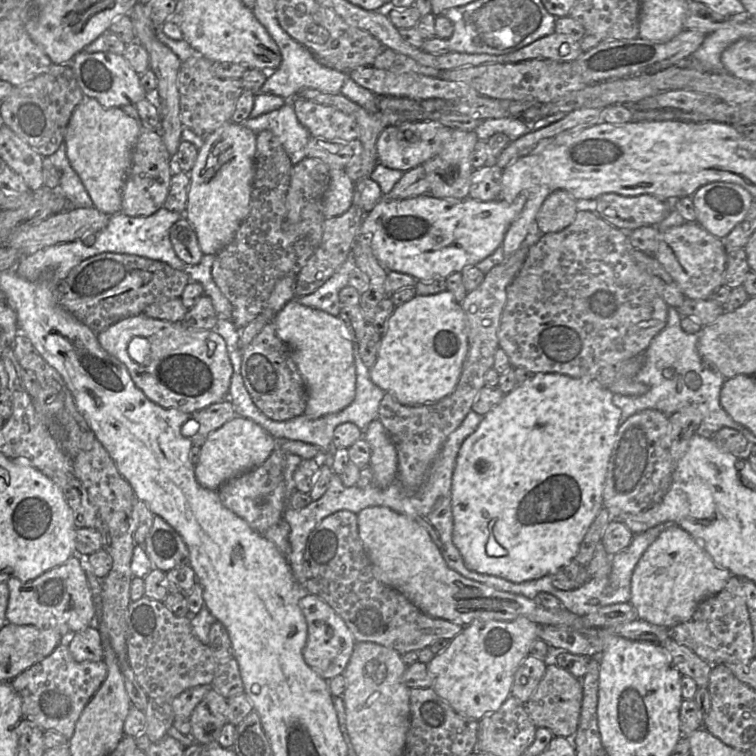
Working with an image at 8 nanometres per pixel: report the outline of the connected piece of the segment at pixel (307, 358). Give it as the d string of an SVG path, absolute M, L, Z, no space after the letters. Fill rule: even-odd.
M297 298L288 302L274 317L276 333L291 350L292 358L306 389L305 416L317 419L337 413L355 398L356 366L353 340L340 317L301 305Z

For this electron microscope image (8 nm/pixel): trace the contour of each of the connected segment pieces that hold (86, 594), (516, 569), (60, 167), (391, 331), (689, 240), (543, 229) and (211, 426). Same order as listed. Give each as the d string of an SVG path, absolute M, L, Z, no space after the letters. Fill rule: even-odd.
M78 554L34 580L21 582L12 577L6 583L9 589L7 623L54 629L62 636L62 642L72 634L83 631L95 623L95 607Z
M536 373L532 378L517 385L498 405L483 416L477 429L462 443L452 475L452 541L467 569L513 583L522 583L554 574L574 560L584 536L603 507L603 488L622 412L613 404L613 395L609 388L594 379L574 378L559 373ZM492 519L495 520L495 524L491 531L488 524Z
M62 142L55 153L44 158L49 158L55 168L59 171L59 190L66 198L69 208L94 207L80 177L70 165L67 157L65 142Z
M449 290L434 294L434 295L416 295L411 300L395 307L394 312L388 320L388 328L385 334L381 336L380 347L378 350L378 357L372 368L369 369L371 381L381 388L384 392L390 393L395 400L406 406L421 406L424 404L433 404L447 395L449 395L456 387L460 378L463 363L468 351L468 337L467 337L467 323L466 315L460 303L455 300L454 295Z
M695 222L671 227L659 235L655 258L677 283L686 298L707 300L720 285L724 285L726 248L717 238Z
M555 190L543 201L535 229L540 234L559 232L574 221L577 212L578 201L565 190Z
M224 399L219 403L191 413L180 432L184 437L190 439L194 446L201 447L212 432L235 416L237 415L233 405L228 399Z

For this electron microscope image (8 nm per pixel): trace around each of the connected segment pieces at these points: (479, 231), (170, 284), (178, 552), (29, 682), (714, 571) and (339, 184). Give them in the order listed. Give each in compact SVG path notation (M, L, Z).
M424 194L403 200L384 196L365 215L360 233L369 237L375 257L386 270L409 274L417 281L446 279L453 273L461 273L467 267L476 266L500 247L506 231L522 211L525 202L524 195L519 195L512 203L500 199L482 202L469 196L464 199L440 199Z
M105 252L89 257L71 269L67 277L58 284L59 302L62 307L66 309L71 315L73 315L77 320L98 334L120 320L142 314L144 309L153 303L164 302L173 298L180 298L184 288L190 281L191 279L186 271L176 270L164 262L137 255Z
M154 516L144 548L154 567L164 573L190 565L189 550L182 537L159 516Z
M60 643L50 655L34 664L10 682L22 700L22 715L41 729L55 730L71 739L76 722L92 696L108 674L106 663L101 661L77 662L67 643Z
M669 524L647 548L637 563L631 578L631 599L638 619L667 629L691 619L699 604L718 594L727 584L731 572L719 564L688 532L675 524Z
M330 168L330 182L323 197L325 219L341 216L352 205L354 183L342 168Z

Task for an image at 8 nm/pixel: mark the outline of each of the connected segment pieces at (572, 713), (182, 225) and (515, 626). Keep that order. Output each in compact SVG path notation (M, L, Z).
M554 664L546 666L540 683L525 706L527 714L536 728L544 727L549 729L554 736L572 738L578 728L582 698L581 680Z
M185 216L171 226L169 238L177 257L187 266L200 263L204 254L199 246L197 235Z
M524 616L511 621L474 620L449 643L440 654L434 655L427 663L427 671L432 680L432 689L461 716L479 721L484 716L497 711L511 695L511 687L520 663L529 655L529 647L538 639L539 625Z

